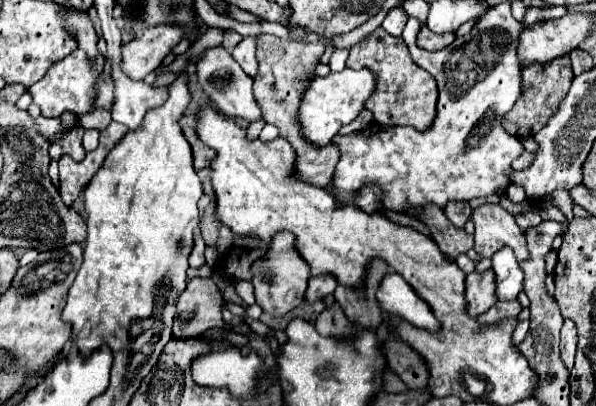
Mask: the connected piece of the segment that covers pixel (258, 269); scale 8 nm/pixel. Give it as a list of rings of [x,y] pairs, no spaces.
[[[281,232],[277,240],[273,240],[273,248],[267,252],[267,260],[261,260],[253,264],[253,286],[255,286],[255,298],[257,304],[263,308],[263,312],[271,316],[285,316],[291,312],[295,306],[303,302],[305,290],[307,290],[307,280],[309,280],[309,268],[297,260],[297,254],[291,250],[293,248],[293,238],[289,232]]]

